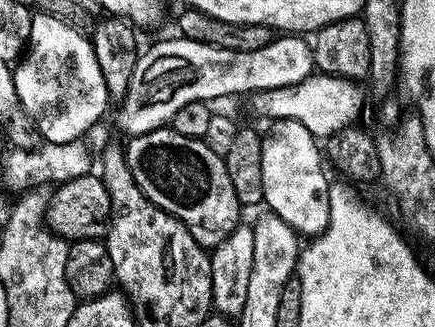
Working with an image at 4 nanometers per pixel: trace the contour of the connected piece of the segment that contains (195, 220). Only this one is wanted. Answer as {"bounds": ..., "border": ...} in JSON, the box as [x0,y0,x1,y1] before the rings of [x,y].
{"bounds":[180,139,242,249],"border":[[[193,139],[188,142],[188,166],[192,176],[200,177],[201,174],[204,177],[210,176],[210,180],[203,181],[202,185],[206,190],[201,195],[199,192],[197,200],[188,206],[188,211],[180,220],[182,225],[186,225],[190,237],[194,237],[200,247],[215,249],[225,246],[231,240],[228,238],[235,233],[236,226],[240,223],[242,205],[234,193],[234,185],[230,185],[230,175],[222,170],[221,152],[204,145],[206,144],[197,144]]]}

